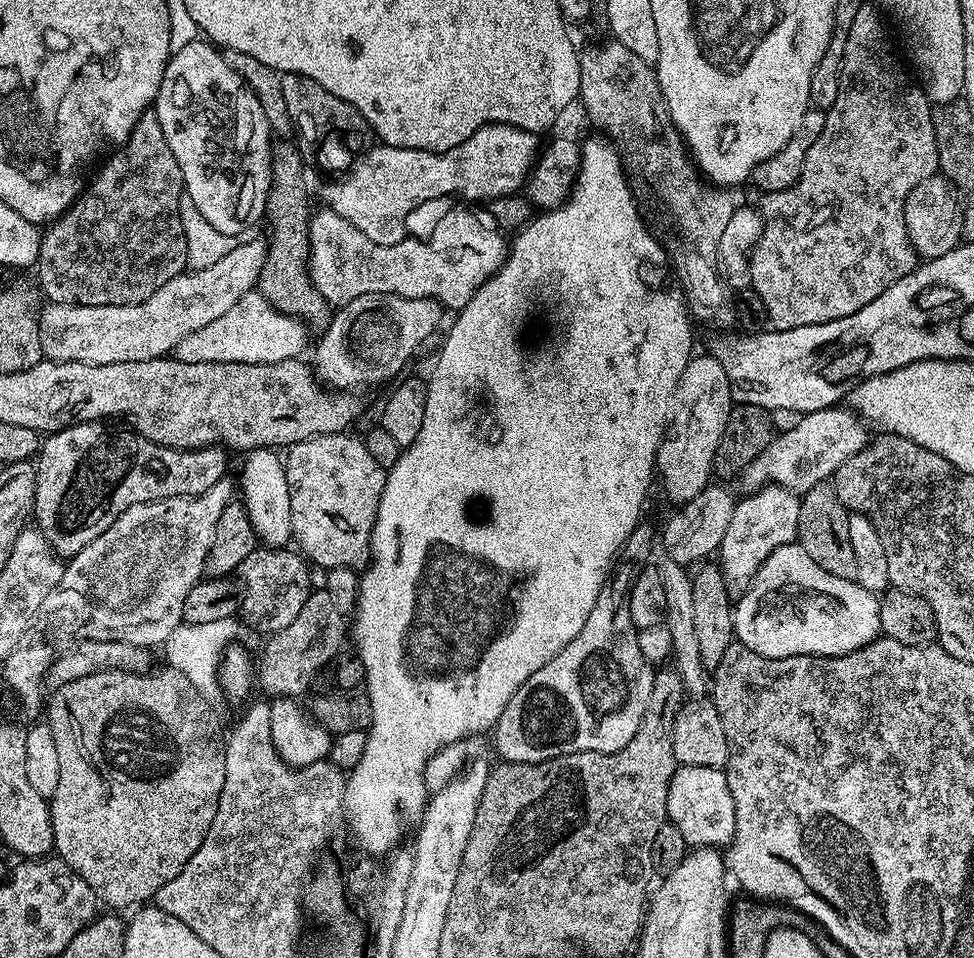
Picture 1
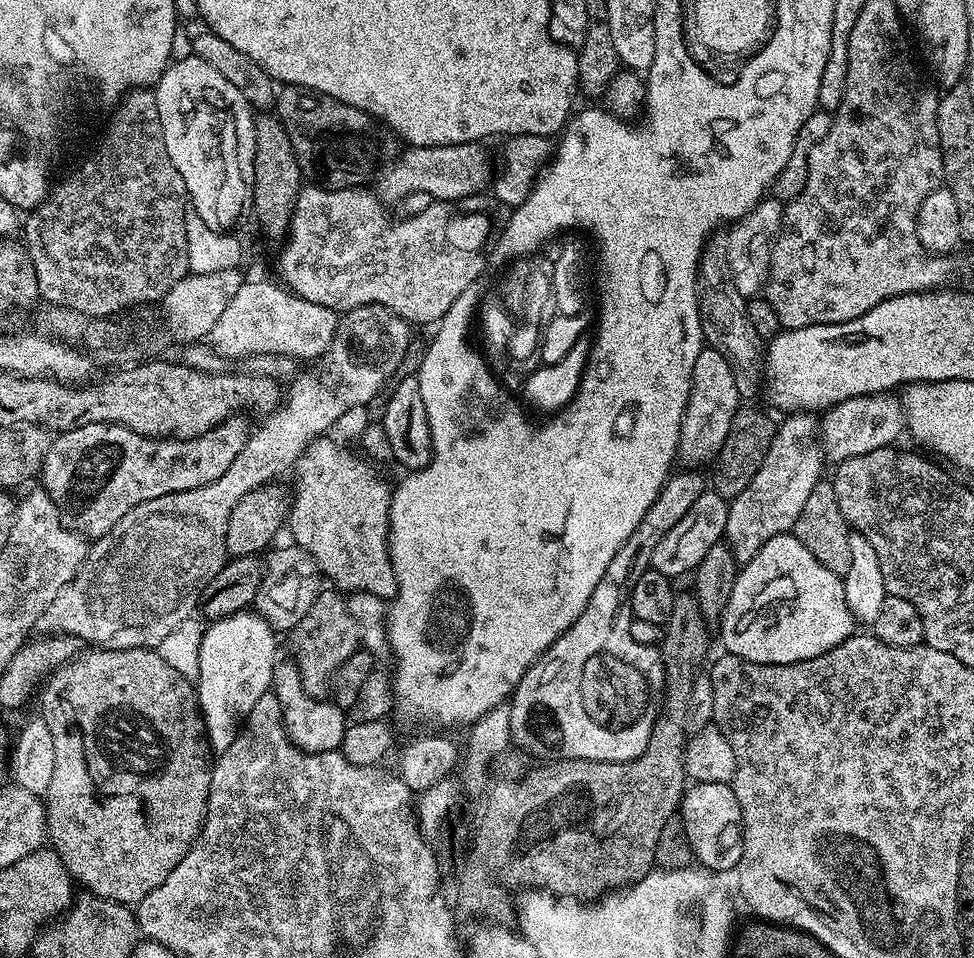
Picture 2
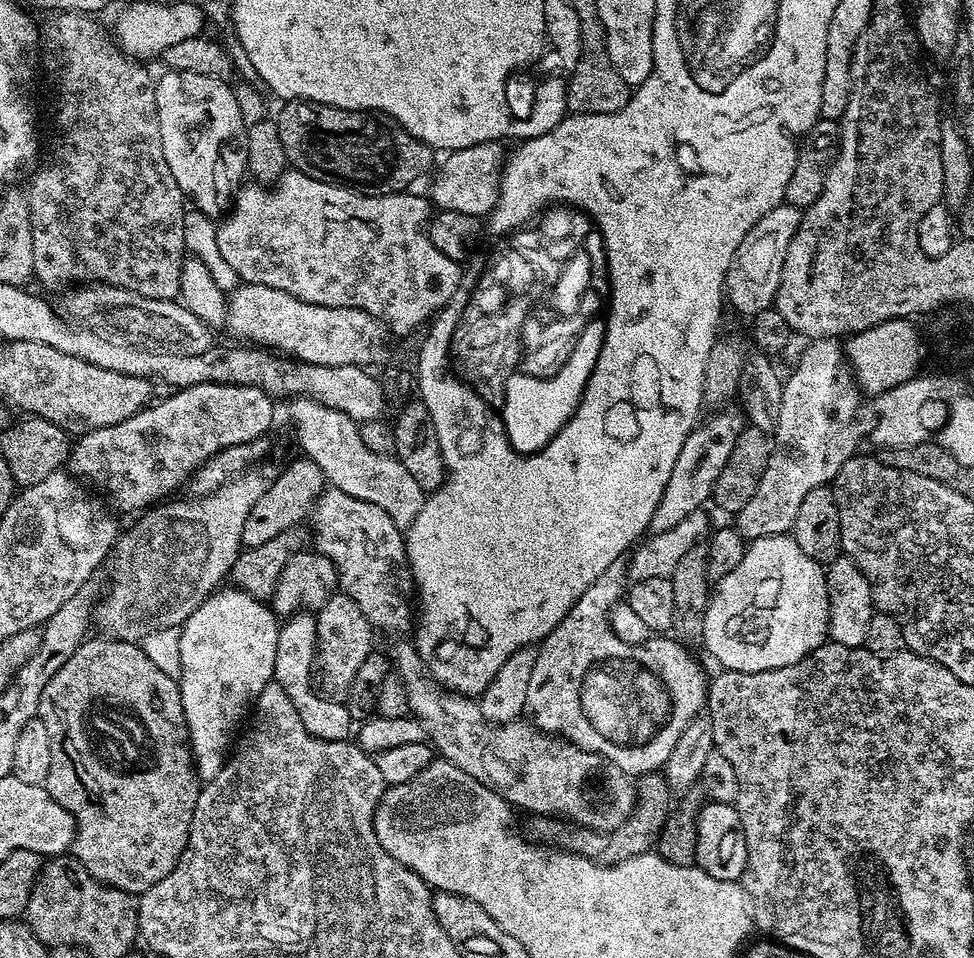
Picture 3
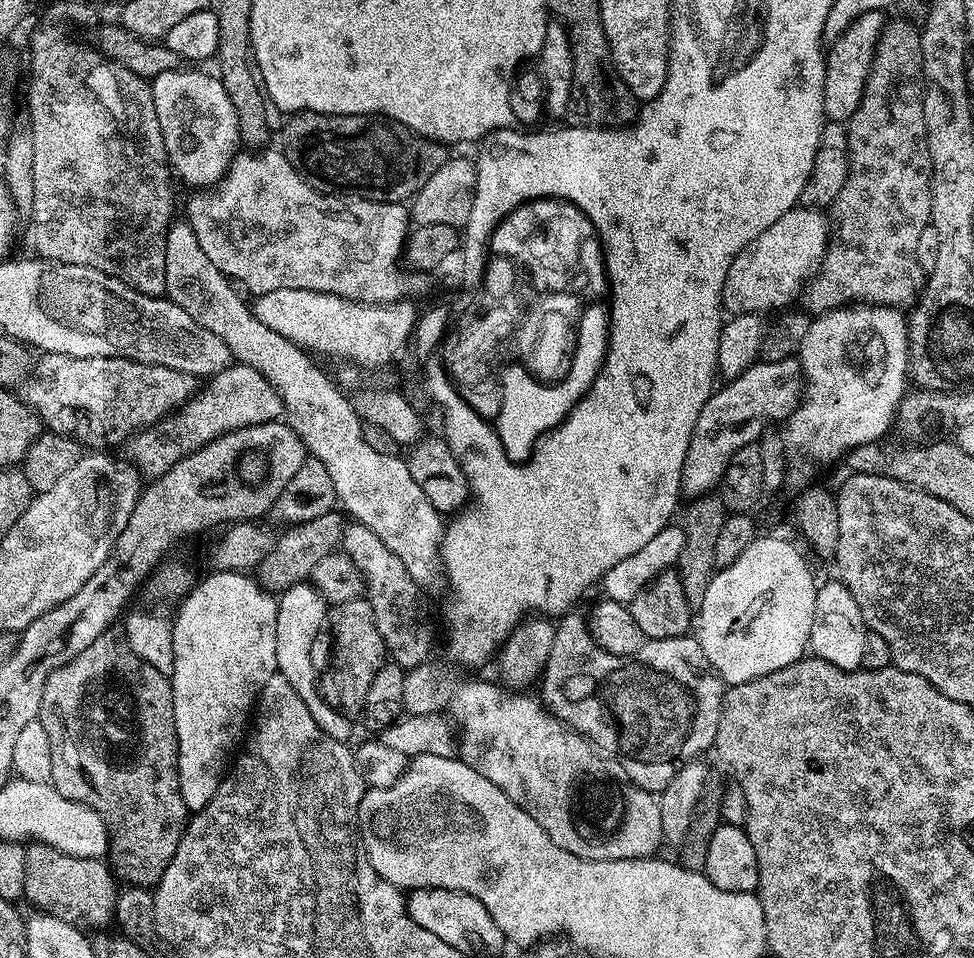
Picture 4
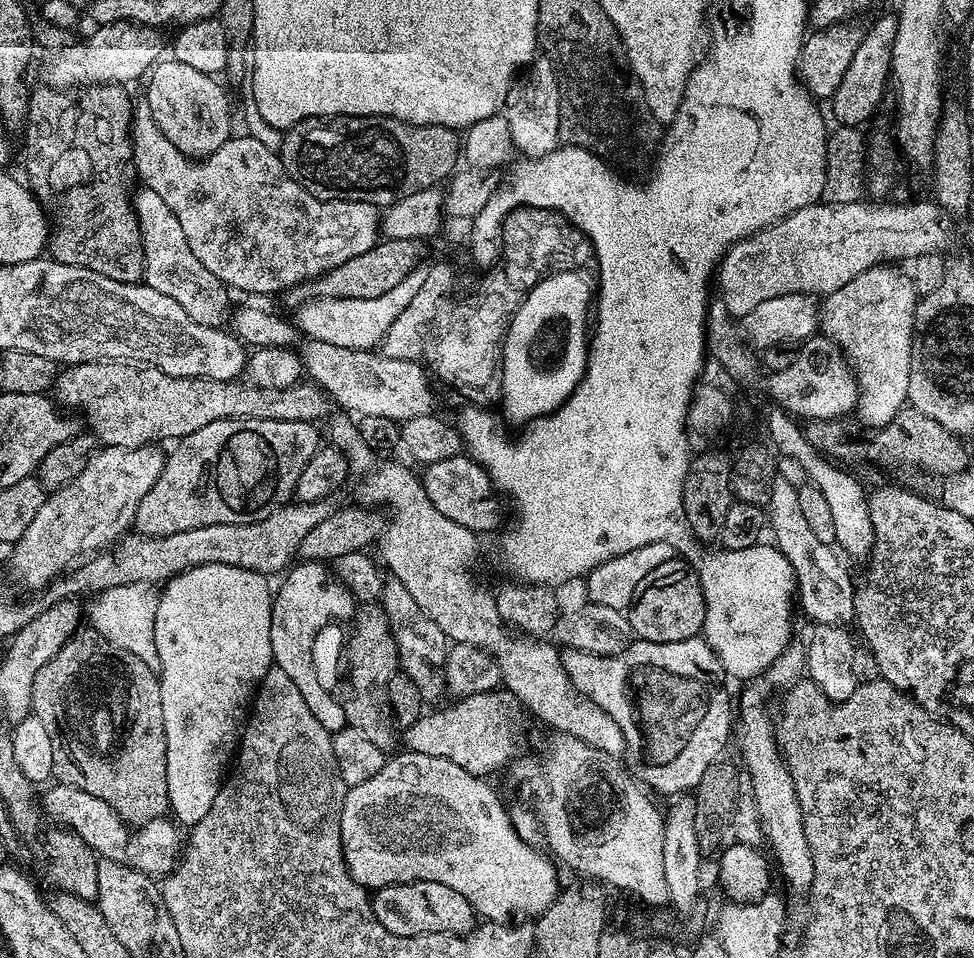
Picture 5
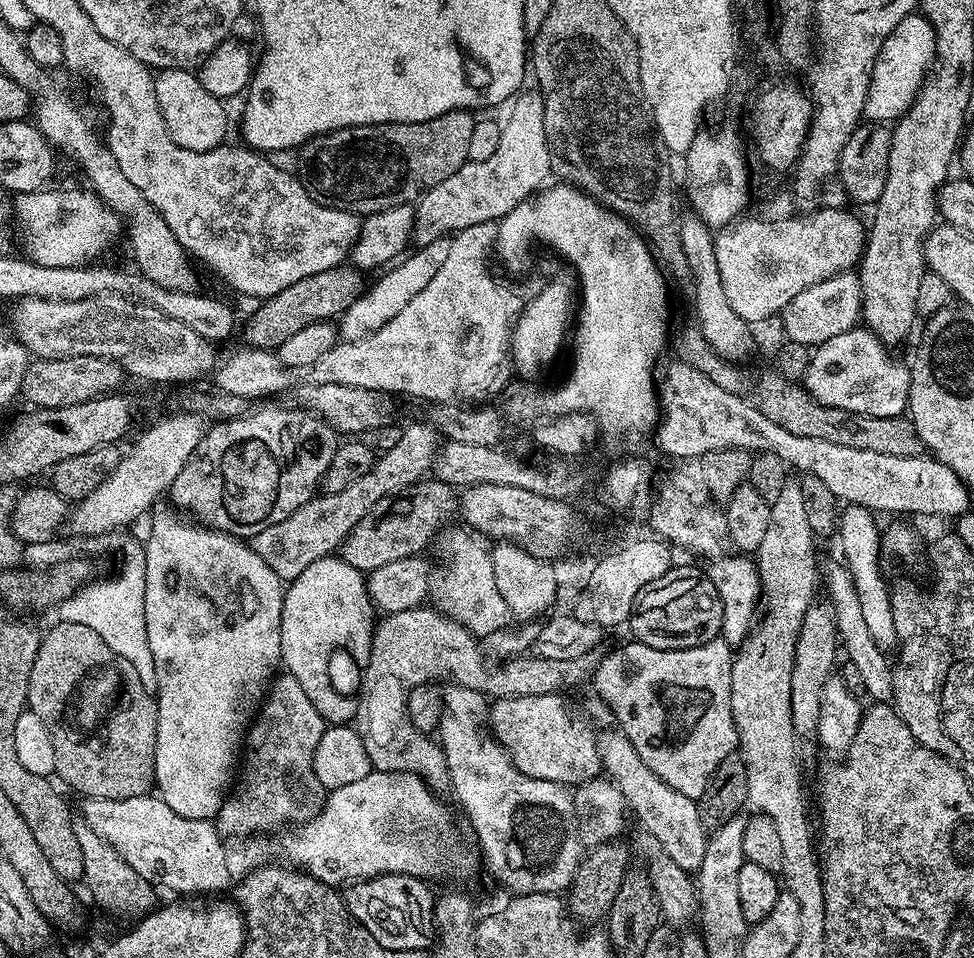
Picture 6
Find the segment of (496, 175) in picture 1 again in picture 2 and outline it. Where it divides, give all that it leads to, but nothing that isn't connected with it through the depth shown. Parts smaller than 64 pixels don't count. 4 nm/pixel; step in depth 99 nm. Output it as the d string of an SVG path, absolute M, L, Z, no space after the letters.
M480 142L430 146L429 148L409 147L380 176L374 192L385 205L396 204L407 196L433 196L436 200L457 202L466 195L483 192L489 187L494 176L494 164L488 161L488 152Z

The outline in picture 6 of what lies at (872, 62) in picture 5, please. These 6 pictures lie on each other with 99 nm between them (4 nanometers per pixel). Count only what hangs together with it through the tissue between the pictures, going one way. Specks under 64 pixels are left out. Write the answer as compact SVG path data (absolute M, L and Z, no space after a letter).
M923 14L902 18L898 26L882 42L878 58L872 67L868 93L864 103L863 119L868 122L895 122L908 111L926 73L936 58L936 35L932 24Z

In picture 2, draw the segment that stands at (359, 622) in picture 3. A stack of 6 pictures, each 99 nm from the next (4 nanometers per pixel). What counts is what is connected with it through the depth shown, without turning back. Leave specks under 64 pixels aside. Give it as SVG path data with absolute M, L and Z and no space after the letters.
M320 591L306 618L290 633L290 639L296 643L294 663L300 668L304 692L317 698L327 697L328 691L333 691L337 670L361 647L360 630L350 614L347 599L339 591L331 591Z

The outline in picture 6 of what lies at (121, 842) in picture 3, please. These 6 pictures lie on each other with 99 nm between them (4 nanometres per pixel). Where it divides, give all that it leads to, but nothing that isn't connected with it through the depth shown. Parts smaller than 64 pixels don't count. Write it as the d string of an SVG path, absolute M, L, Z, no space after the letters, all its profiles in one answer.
M60 620L48 633L43 633L30 670L27 707L38 714L38 718L46 722L46 730L50 730L50 739L54 742L55 775L61 776L74 791L81 792L81 797L121 800L147 796L153 791L158 730L153 693L142 686L138 670L134 670L126 658L114 654L90 626Z

